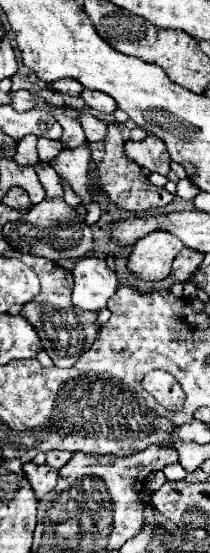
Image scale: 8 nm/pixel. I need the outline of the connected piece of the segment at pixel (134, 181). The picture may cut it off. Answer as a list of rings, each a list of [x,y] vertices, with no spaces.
[[[108,126],[108,136],[90,146],[92,160],[98,166],[98,176],[104,180],[102,188],[106,190],[110,200],[116,206],[130,210],[130,212],[146,212],[150,208],[160,208],[160,206],[170,204],[174,200],[174,196],[168,194],[166,188],[152,186],[150,180],[146,178],[146,174],[142,172],[142,168],[138,168],[138,164],[134,164],[132,160],[126,158],[126,154],[122,152],[122,144],[124,144],[124,140],[120,136],[120,130],[116,126]]]

